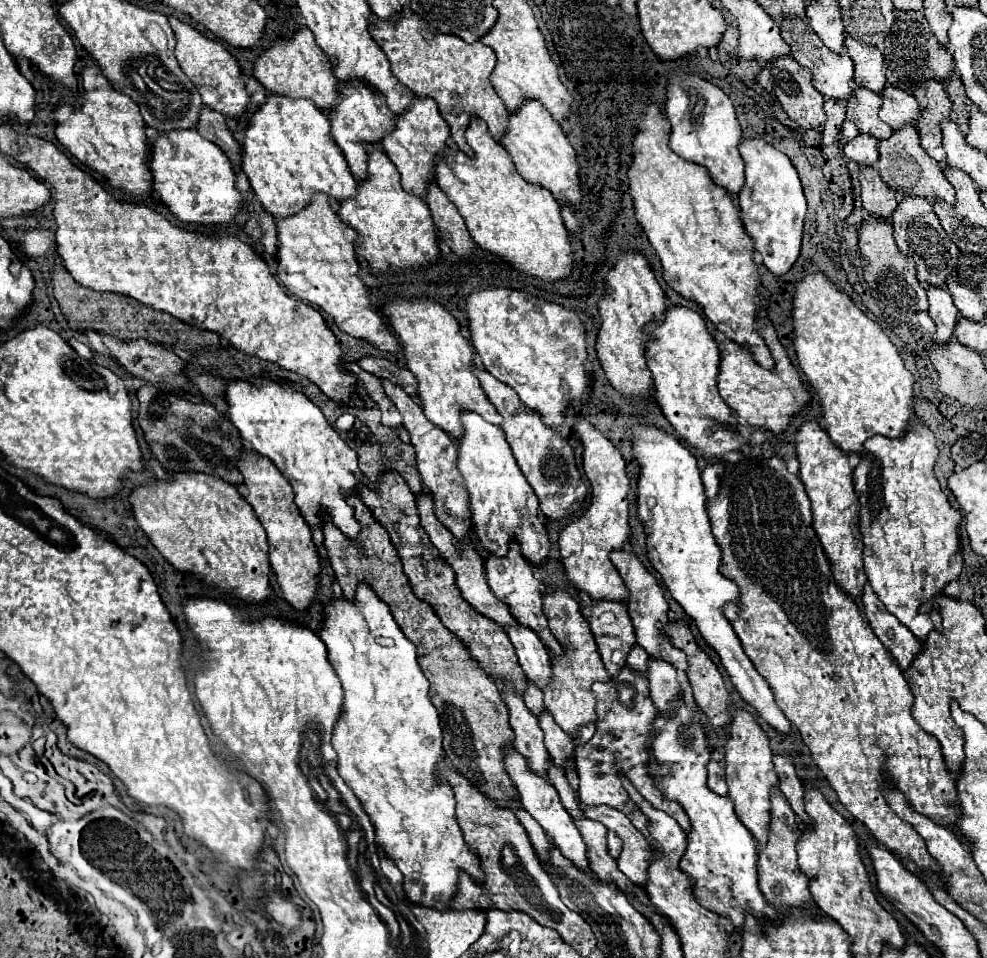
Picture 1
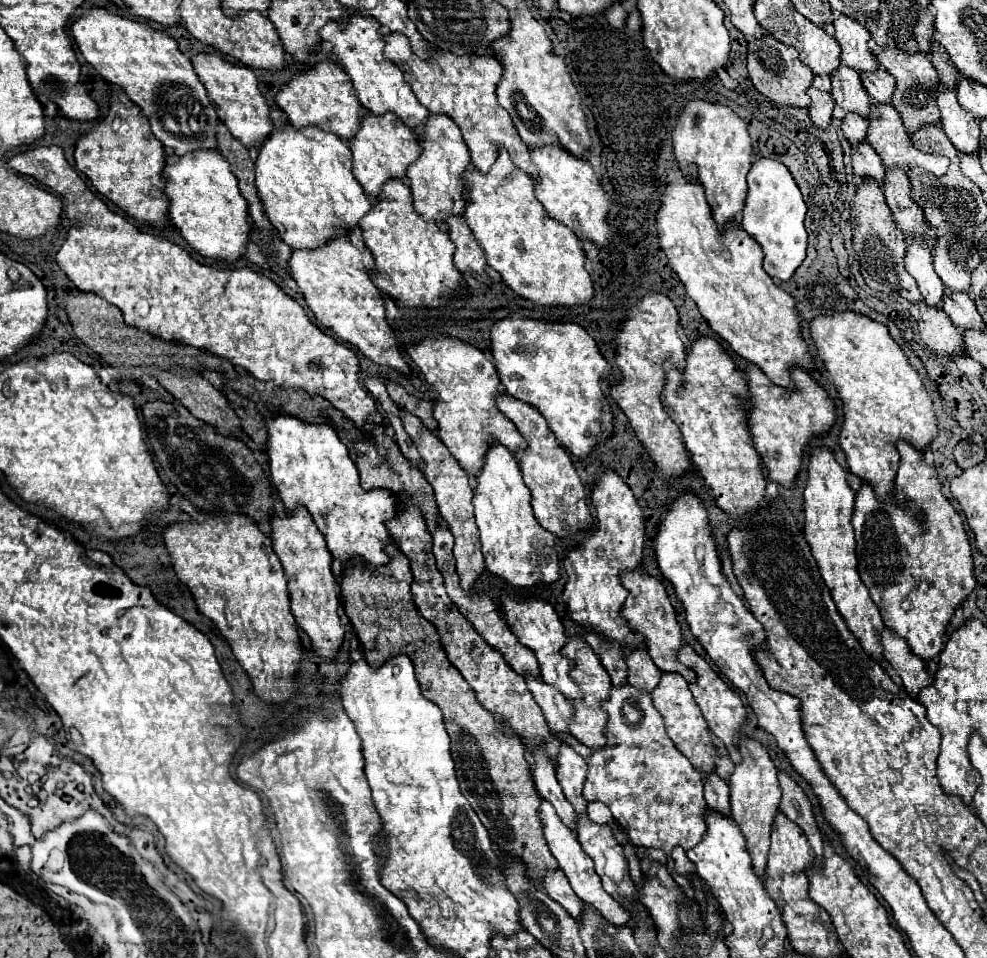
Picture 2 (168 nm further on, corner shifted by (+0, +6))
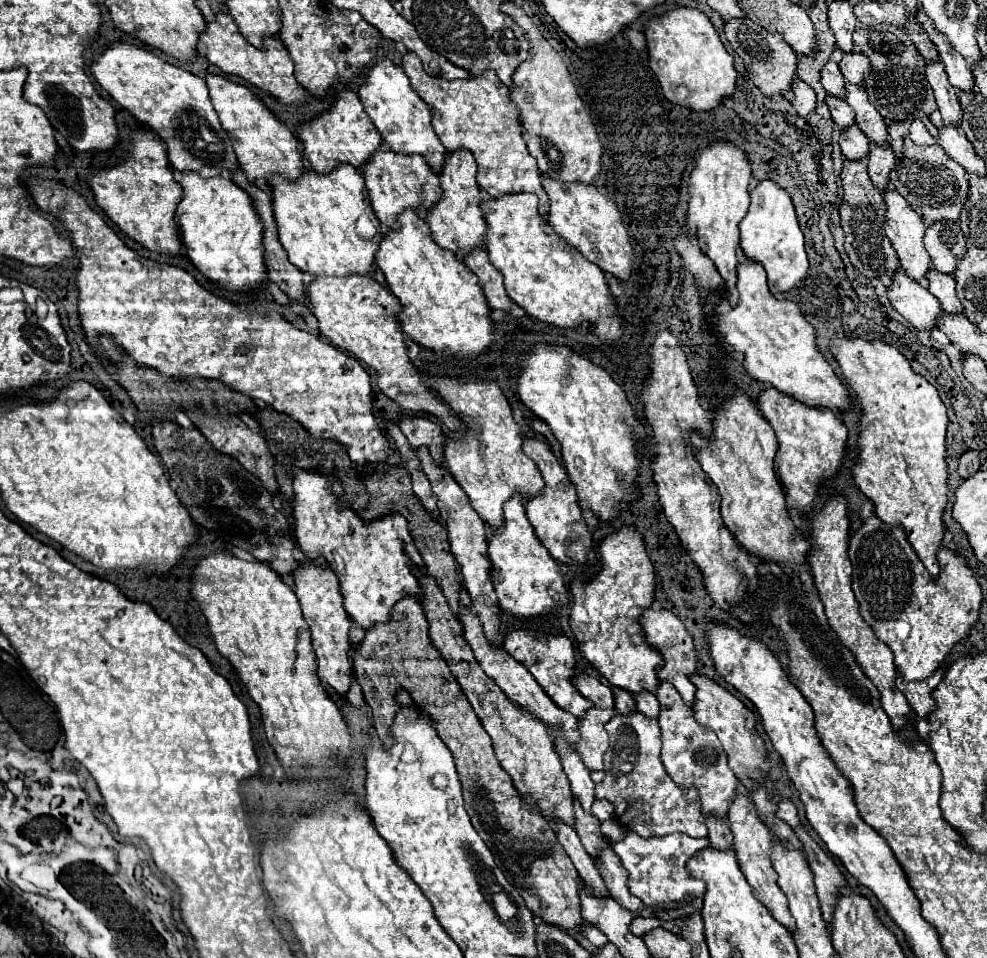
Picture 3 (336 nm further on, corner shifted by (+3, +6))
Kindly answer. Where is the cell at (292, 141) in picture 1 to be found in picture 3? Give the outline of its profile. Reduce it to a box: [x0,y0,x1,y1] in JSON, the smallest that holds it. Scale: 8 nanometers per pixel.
[273,166,387,276]

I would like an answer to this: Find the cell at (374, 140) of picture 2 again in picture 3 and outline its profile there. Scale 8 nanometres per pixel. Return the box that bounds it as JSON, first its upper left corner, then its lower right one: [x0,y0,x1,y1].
[361,148,441,230]

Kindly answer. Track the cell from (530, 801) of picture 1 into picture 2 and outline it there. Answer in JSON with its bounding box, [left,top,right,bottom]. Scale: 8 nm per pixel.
[540,798,630,926]

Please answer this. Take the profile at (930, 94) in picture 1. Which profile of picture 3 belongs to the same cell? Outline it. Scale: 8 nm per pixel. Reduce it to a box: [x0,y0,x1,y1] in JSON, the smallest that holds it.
[853,24,937,122]

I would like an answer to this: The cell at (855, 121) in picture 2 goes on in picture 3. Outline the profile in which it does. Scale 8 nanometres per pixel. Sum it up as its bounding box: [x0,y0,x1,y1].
[825,96,855,128]

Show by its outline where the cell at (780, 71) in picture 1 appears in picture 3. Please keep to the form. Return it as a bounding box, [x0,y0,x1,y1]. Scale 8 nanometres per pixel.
[723,16,797,94]

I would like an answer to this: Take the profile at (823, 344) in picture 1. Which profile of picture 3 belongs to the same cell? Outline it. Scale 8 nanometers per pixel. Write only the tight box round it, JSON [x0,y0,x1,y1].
[831,340,947,580]

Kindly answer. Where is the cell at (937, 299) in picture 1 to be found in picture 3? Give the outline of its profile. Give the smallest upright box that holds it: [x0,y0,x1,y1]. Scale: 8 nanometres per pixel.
[883,188,931,280]

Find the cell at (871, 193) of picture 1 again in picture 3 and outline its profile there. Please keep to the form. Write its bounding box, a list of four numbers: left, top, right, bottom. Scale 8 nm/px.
[839,124,869,160]

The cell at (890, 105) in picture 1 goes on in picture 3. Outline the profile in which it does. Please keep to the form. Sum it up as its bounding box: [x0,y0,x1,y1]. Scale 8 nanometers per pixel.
[839,52,871,84]

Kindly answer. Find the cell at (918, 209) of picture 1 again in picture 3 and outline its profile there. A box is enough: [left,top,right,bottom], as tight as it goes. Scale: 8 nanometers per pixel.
[867,142,895,190]

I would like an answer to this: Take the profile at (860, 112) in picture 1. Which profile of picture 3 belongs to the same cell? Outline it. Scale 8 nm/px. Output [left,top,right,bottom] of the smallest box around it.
[821,60,845,98]

